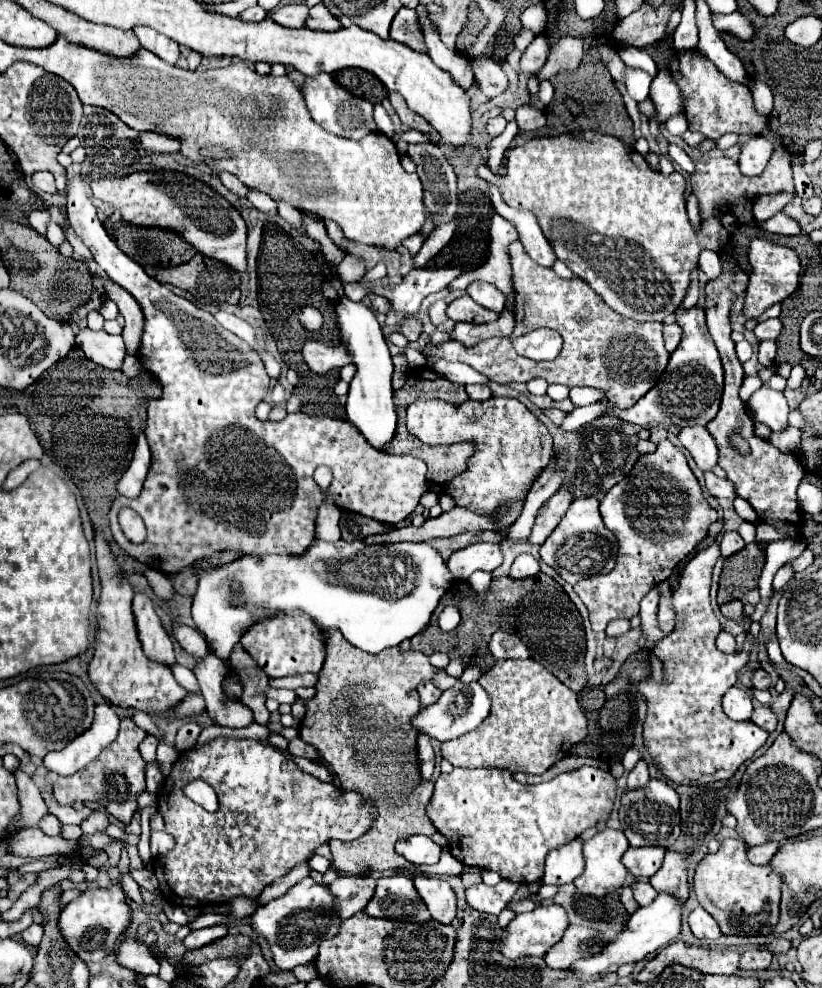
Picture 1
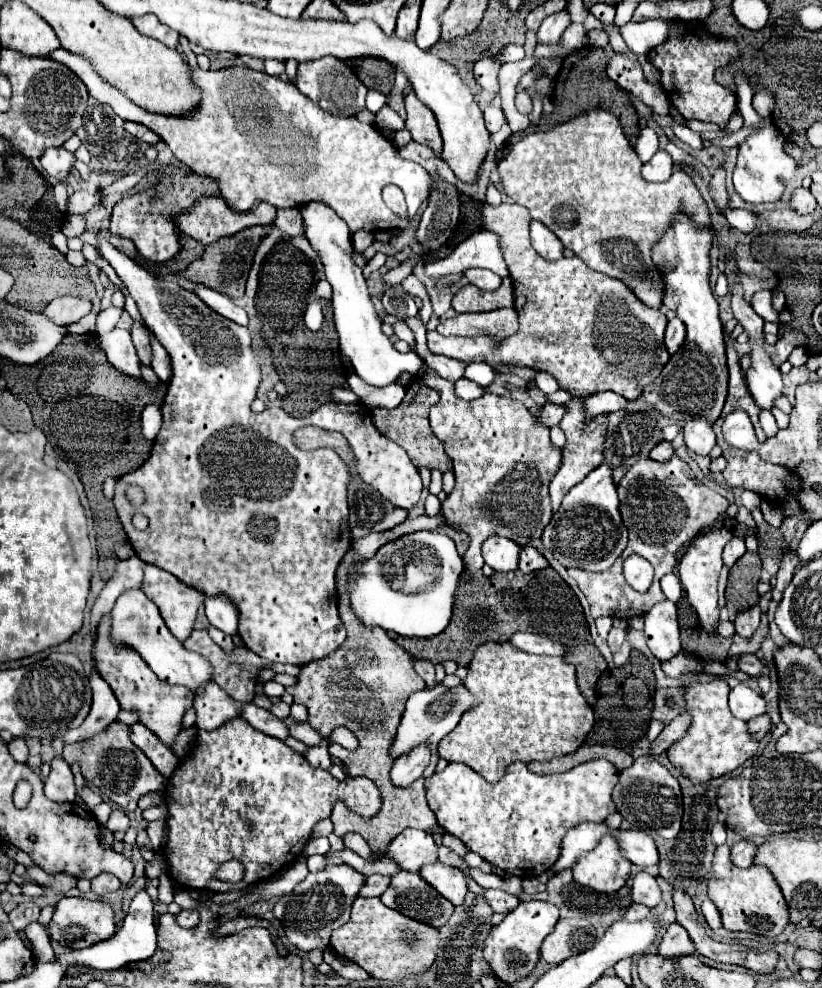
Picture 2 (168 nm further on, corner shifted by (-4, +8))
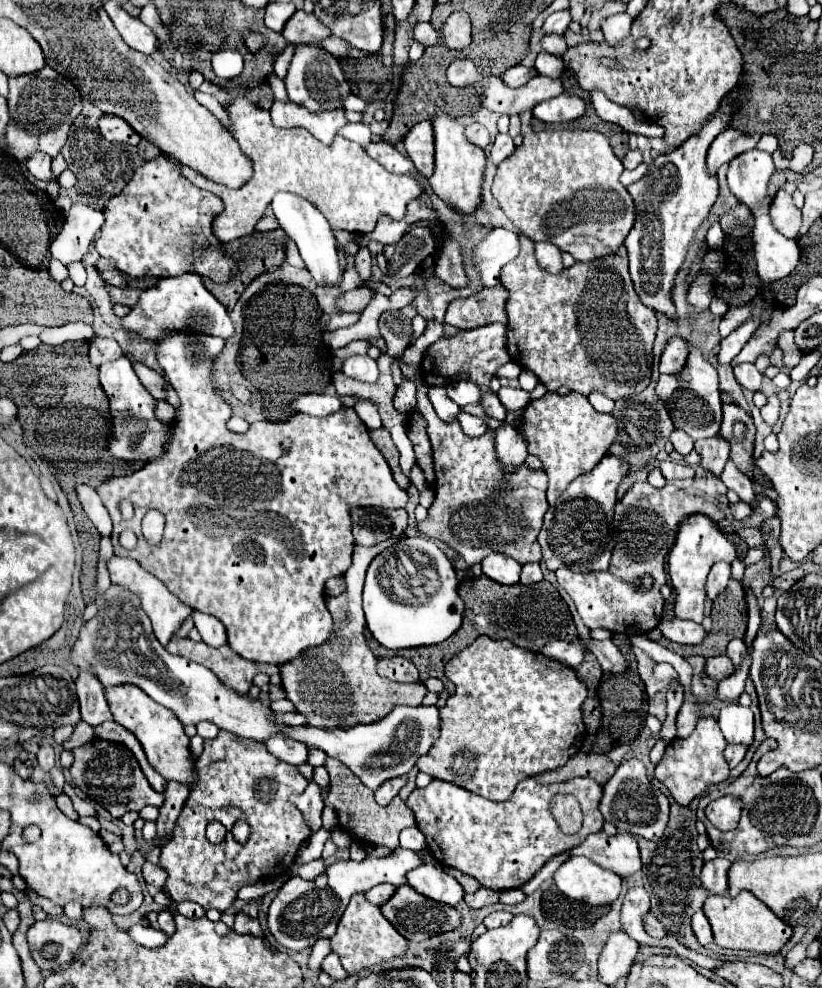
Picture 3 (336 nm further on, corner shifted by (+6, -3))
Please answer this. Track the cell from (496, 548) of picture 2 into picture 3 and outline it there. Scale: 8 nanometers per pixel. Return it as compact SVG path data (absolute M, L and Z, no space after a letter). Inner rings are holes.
M491 553L481 561L483 567L483 575L487 575L489 579L501 583L501 585L515 585L519 583L519 573L521 573L521 565L501 553Z

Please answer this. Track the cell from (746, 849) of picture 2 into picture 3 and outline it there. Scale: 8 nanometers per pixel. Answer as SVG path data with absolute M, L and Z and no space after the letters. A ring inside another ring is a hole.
M713 859L713 861L707 861L703 865L703 871L701 871L701 881L705 883L705 887L709 889L709 893L717 893L717 895L725 895L727 893L727 873L729 873L729 867L731 867L731 861L727 859Z

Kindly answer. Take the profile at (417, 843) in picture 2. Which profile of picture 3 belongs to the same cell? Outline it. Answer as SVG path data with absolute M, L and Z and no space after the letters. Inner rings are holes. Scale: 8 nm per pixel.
M397 847L387 857L367 855L363 861L337 861L329 867L329 871L321 873L313 881L305 881L301 877L291 877L277 893L269 907L269 931L271 935L291 951L303 951L313 947L317 939L331 939L337 931L337 923L355 893L365 893L367 889L379 883L391 883L395 887L407 883L407 873L419 867L421 857L411 851Z

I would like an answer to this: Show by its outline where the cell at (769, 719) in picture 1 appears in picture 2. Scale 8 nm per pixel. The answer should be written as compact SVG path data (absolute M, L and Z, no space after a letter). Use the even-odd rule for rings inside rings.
M763 714L763 716L759 716L759 718L749 720L747 726L749 726L749 734L751 734L755 740L761 740L761 738L769 732L769 728L771 728L771 718L769 718L767 714Z

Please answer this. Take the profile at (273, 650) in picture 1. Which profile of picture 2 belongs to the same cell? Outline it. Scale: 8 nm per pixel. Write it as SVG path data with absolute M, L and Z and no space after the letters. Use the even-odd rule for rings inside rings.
M99 240L99 252L101 256L115 268L117 276L123 280L123 284L127 286L131 298L135 300L143 322L147 324L147 328L155 334L155 338L161 342L161 346L167 350L167 354L171 356L171 364L173 364L173 378L169 382L161 412L163 412L163 426L161 432L155 438L153 444L153 452L149 456L149 460L139 466L135 472L123 474L117 484L115 484L115 508L119 514L119 520L125 528L125 534L135 550L135 554L147 562L147 564L155 564L157 568L163 568L167 572L171 572L173 576L177 576L183 584L187 584L189 588L195 588L199 592L203 592L205 596L219 596L225 594L229 596L229 600L237 606L239 610L239 628L237 634L241 636L243 644L253 650L255 654L271 660L271 662L289 662L289 664L307 664L311 660L321 660L327 654L331 654L335 648L339 648L345 640L345 628L343 622L339 618L339 610L337 610L337 588L335 588L335 570L339 566L339 562L343 560L345 552L351 548L353 540L351 540L351 528L349 528L349 506L347 506L347 484L349 484L349 472L347 472L347 464L341 462L341 458L331 450L331 448L315 448L309 452L303 452L299 448L295 448L293 444L293 432L301 426L319 426L323 430L333 430L333 432L341 432L347 442L351 444L355 456L357 456L357 468L359 468L359 476L371 484L381 496L385 498L393 498L393 504L399 508L413 508L419 502L419 494L421 494L421 476L417 472L417 466L409 460L407 452L395 444L393 440L387 440L373 424L371 418L371 410L357 402L357 404L323 404L319 406L313 414L305 416L305 418L293 418L289 414L285 414L281 408L273 408L273 410L265 410L261 414L251 412L251 402L257 394L257 386L261 382L261 372L259 372L259 364L257 364L257 354L251 350L251 336L249 330L245 326L239 326L223 316L219 316L217 312L213 312L207 304L203 304L193 292L183 290L181 286L177 286L175 282L165 282L165 280L157 280L151 272L147 272L145 268L141 268L137 262L133 262L131 258L127 258L123 252L115 250L109 242L101 242ZM127 484L139 484L145 490L145 504L139 506L137 510L129 510L129 502L125 500L125 486ZM135 514L143 514L149 520L149 534L147 530L135 530L133 526L133 516Z

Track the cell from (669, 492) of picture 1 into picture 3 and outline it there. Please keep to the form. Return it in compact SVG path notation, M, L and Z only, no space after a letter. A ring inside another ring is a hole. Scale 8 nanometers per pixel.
M637 481L633 487L619 499L615 505L613 515L613 557L607 573L575 573L569 569L557 569L557 583L571 595L575 601L577 613L581 615L583 623L589 629L601 627L609 629L611 633L621 635L643 635L649 629L657 627L661 621L663 611L663 599L659 589L667 583L665 575L665 557L669 555L675 539L677 539L677 527L681 519L689 515L707 515L715 523L725 517L725 513L705 501L703 497L689 495L683 489L677 489L673 483L667 483L661 489L651 487L647 481ZM643 575L653 577L651 589L637 589L637 585L629 585L631 581L641 579Z

